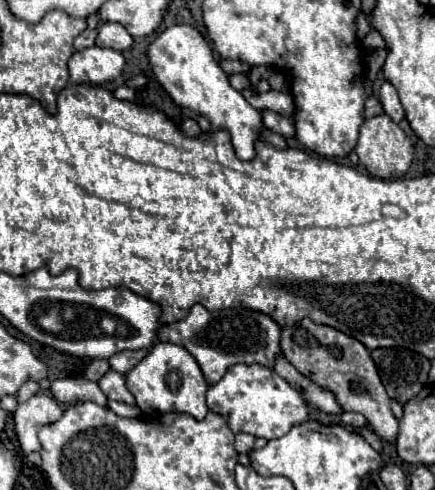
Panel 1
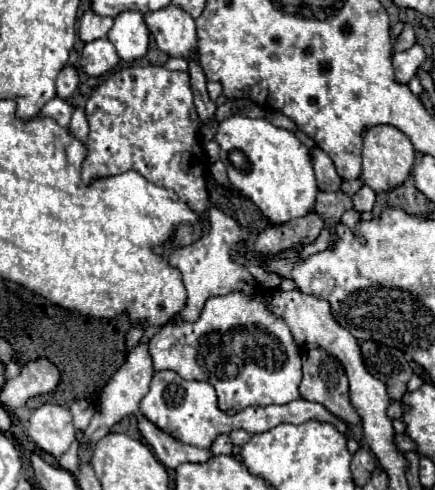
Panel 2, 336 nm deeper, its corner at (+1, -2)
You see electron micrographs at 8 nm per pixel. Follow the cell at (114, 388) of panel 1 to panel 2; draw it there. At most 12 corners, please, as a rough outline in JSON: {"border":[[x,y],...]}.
{"border":[[144,416],[140,432],[166,468],[208,462],[210,450],[180,444]]}

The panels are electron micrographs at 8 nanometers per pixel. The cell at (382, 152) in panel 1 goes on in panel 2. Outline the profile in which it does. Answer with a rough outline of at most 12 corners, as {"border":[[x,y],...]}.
{"border":[[394,126],[364,136],[362,180],[390,192],[412,172],[416,150]]}

